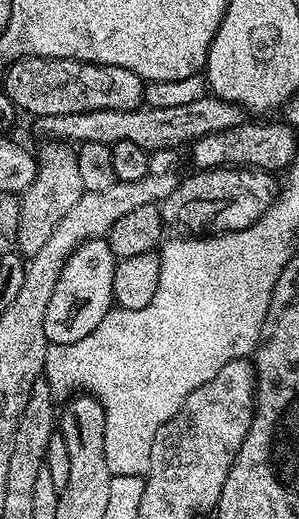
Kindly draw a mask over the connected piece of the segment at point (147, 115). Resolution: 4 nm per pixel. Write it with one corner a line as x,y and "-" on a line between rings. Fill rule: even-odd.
205,93
198,101
190,101
186,105
174,105
173,107
146,105
134,111
83,111
82,113
66,113
65,115
45,115
35,120
37,129
42,134
48,135
44,137
52,141
63,141
69,145
81,145
86,142
102,142
111,145
118,141
134,141
134,145
142,145
142,149
149,153
159,153
167,147
179,149
183,143
191,145
197,139
206,137
210,133
222,133
222,129
234,129
241,122
242,109
238,104
220,99
211,93

